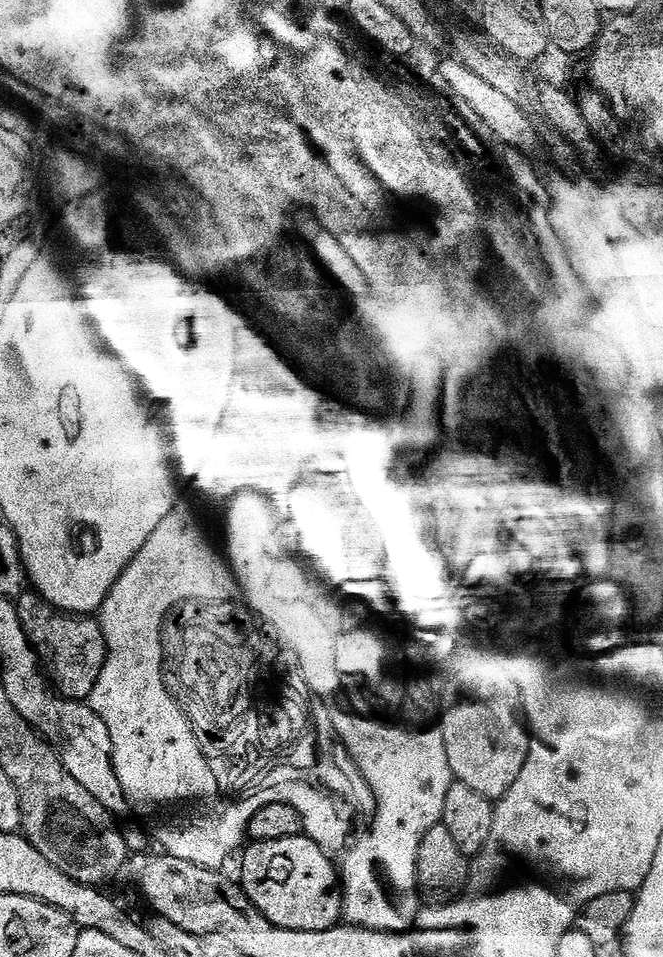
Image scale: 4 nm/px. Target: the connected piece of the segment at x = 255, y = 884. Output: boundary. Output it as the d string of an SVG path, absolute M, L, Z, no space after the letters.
M301 834L294 838L278 838L274 842L252 842L243 849L242 857L244 861L240 864L240 876L238 875L238 883L243 888L244 893L250 898L250 902L254 902L254 906L270 921L274 926L278 926L282 930L294 930L295 932L321 932L322 930L330 930L337 927L341 923L344 915L344 897L342 895L341 885L338 883L338 868L334 863L333 857L329 855L325 848L318 842L314 842L312 837L307 834Z

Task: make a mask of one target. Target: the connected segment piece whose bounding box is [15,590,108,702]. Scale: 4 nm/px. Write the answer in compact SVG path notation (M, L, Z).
M26 590L15 597L15 601L22 630L26 630L26 638L42 657L56 691L68 700L87 701L108 657L99 619L88 614L61 612L53 604L45 602L35 590Z

